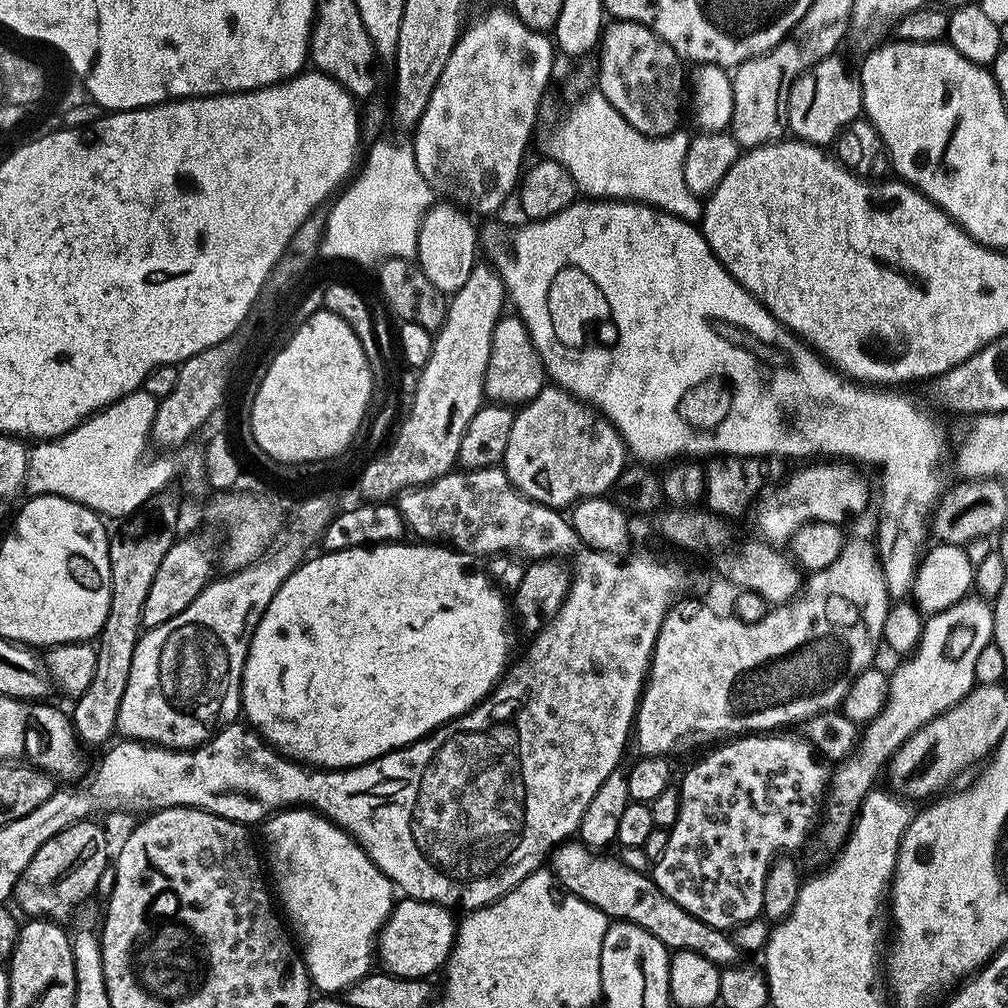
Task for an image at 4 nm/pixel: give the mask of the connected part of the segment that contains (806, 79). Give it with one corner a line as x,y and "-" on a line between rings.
840,58
823,60
802,78
788,95
788,127
795,139
817,146
835,145
836,139
850,122
865,115
864,90
859,79

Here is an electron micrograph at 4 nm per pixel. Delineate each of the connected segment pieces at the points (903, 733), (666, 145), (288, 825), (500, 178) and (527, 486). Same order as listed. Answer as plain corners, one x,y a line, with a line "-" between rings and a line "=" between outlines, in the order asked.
969,596
960,601
954,607
944,613
933,615
927,619
924,634
919,648
908,659
902,662
902,666
893,671
889,679
888,702
882,714
871,724
865,727
861,735
859,748
839,765
840,768
831,773
830,791
826,797
826,820
828,825
824,828
824,848
831,854
839,854
844,849
844,843
852,833
852,827
860,816
860,810
868,797
877,787
877,780
885,773
896,752
918,730
925,728
930,722
936,720
942,713
948,712
958,705
976,687
977,664
984,650
990,648
995,641
996,613
993,605
983,597
=
598,90
591,91
584,96
576,105
577,108
561,122
556,128
556,133
548,140
547,155
558,161
562,166
566,166
566,170
570,170
570,178
574,178
577,189
581,193
584,192
585,197
591,198
596,202
627,202
629,204
643,204
646,208
655,208
657,212
664,212
667,216
677,216
679,220
685,220
688,224
699,225
704,219
704,204
701,203
697,196
692,194
686,186
686,174
683,172
683,167
686,166
686,156
688,152
689,137
684,137
684,134
667,136
661,140
652,140
649,136
638,134
638,130
634,130
634,126
630,126
630,122
626,122
626,118
622,118
622,114
618,114
618,110
614,110
614,106
610,106
610,102
606,102
606,98
=
290,808
278,812
263,825
262,831
268,843
266,864
274,885
274,896
298,941
313,989
320,994
347,993
374,971
372,960
374,964
378,956
378,937
398,903
397,889
350,833
343,832
315,810
=
496,10
484,17
478,24
472,25
461,35
459,43
456,44
454,54
451,55
450,62
447,63
446,71
439,79
437,90
430,100
426,114
420,119
419,126
414,130
415,138
412,138
412,145
415,150
415,161
418,162
418,170
421,171
427,184
431,186
433,193
456,206
472,213
473,215
482,214
488,216
502,209
508,198
515,193
519,187
524,170
524,158
534,134
538,122
538,112
540,104
546,94
554,72
554,60
558,57
553,39
541,32
531,31
520,19
515,16
513,11
=
545,386
538,398
516,412
502,467
512,487
527,500
571,510
583,500
607,497
629,464
628,445
609,420
564,389

